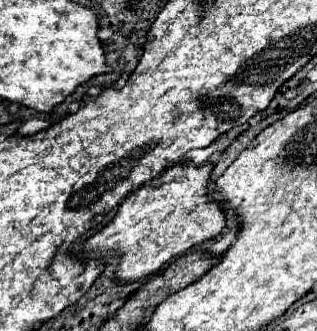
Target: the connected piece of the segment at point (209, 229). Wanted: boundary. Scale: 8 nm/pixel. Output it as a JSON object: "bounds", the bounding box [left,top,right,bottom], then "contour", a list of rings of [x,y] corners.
{"bounds":[83,164,225,284],"contour":[[[211,164],[171,166],[159,178],[133,190],[121,202],[115,218],[95,236],[83,242],[83,250],[119,250],[119,262],[113,272],[113,280],[127,284],[155,274],[163,264],[185,254],[195,244],[217,238],[225,226],[225,214],[213,200],[207,198],[209,176]]]}

